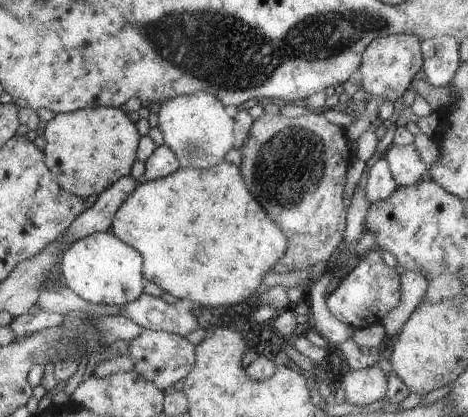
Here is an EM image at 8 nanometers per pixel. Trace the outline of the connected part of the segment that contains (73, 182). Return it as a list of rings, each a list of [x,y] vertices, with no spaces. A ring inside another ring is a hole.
[[[88,107],[71,113],[60,113],[47,122],[44,128],[44,156],[46,164],[60,185],[67,193],[88,198],[91,194],[100,194],[123,176],[130,174],[136,158],[136,149],[140,135],[135,123],[116,107]]]

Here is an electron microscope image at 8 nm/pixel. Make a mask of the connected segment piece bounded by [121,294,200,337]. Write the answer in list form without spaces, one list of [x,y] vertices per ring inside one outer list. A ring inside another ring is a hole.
[[[142,295],[131,303],[121,306],[121,314],[135,320],[144,329],[166,331],[181,337],[188,336],[199,327],[196,316],[180,310],[162,297]]]

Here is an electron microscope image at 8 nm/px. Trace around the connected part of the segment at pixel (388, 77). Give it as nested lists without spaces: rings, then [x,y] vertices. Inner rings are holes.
[[[404,33],[380,37],[370,42],[361,56],[361,65],[359,66],[362,75],[361,85],[366,92],[371,94],[372,98],[382,98],[382,100],[390,100],[390,102],[395,103],[400,101],[403,94],[411,88],[412,82],[415,80],[414,76],[418,74],[420,68],[423,68],[420,38]]]

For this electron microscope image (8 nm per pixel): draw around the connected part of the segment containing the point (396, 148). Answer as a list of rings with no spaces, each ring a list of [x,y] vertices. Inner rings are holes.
[[[414,143],[409,145],[392,144],[382,156],[388,163],[390,172],[399,187],[409,187],[420,182],[427,174]]]

